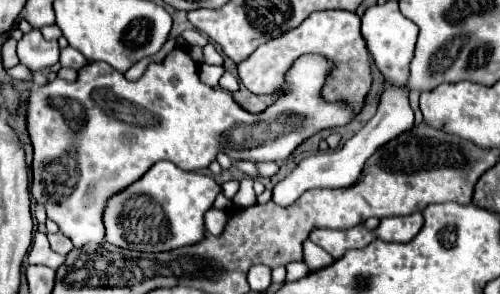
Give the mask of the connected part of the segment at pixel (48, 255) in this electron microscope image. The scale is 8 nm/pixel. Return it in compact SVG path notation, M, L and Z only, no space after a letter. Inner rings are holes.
M35 232L35 238L33 238L33 244L31 244L27 262L29 264L43 264L43 266L49 266L49 268L57 270L61 266L61 262L65 262L65 256L61 256L61 254L51 250L47 234Z

